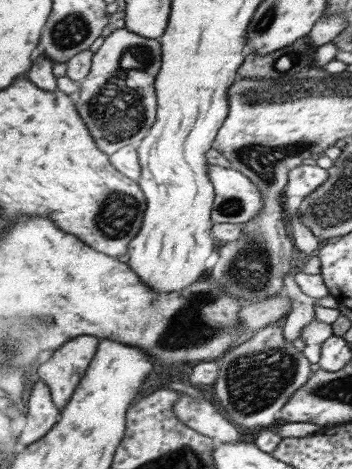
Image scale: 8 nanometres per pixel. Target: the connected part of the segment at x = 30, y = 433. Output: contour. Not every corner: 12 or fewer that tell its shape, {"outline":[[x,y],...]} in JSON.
{"outline":[[33,378],[26,423],[17,437],[30,445],[59,418],[46,384]]}

